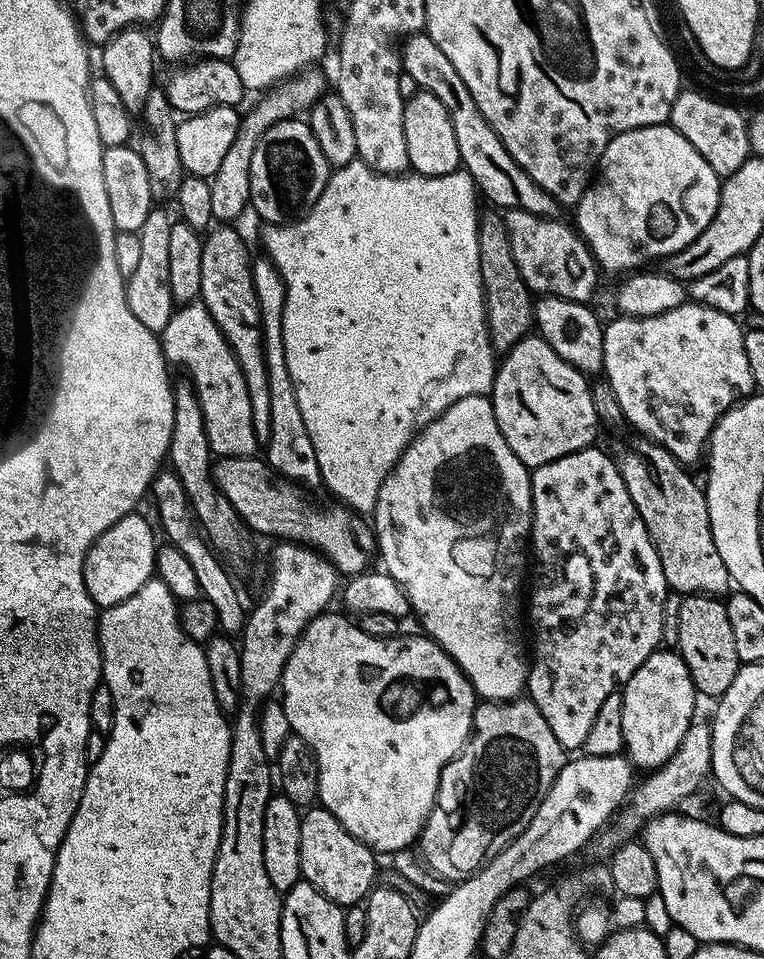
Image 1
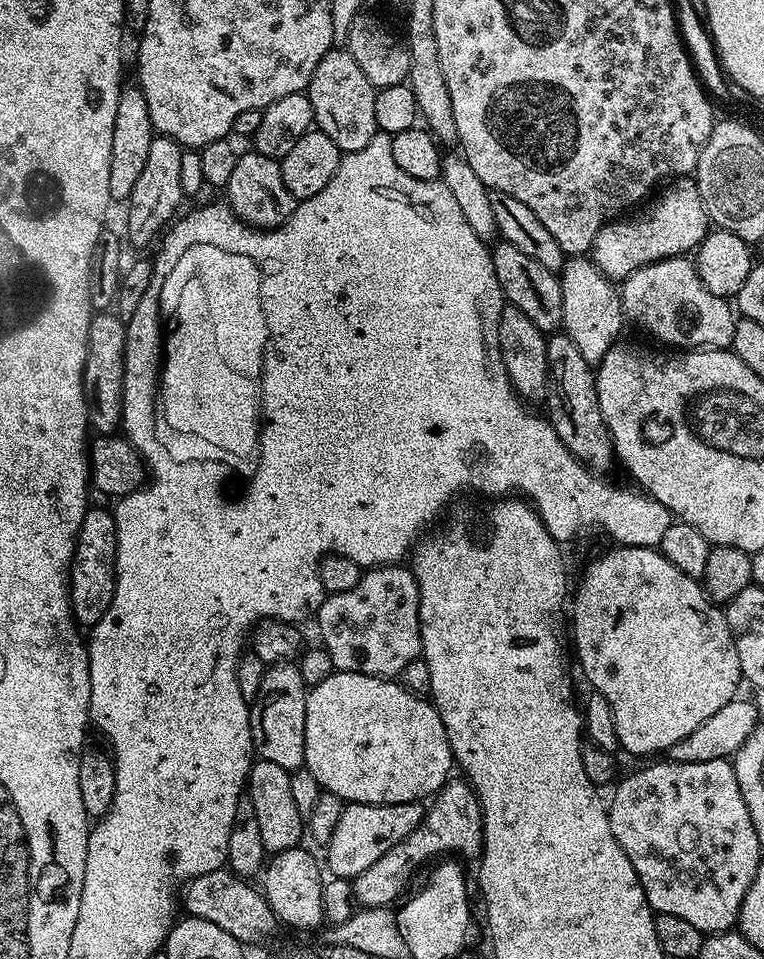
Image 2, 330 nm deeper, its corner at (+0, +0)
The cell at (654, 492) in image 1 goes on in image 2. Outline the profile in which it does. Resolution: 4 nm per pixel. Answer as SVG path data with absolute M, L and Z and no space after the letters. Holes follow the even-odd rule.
M563 330L547 337L548 349L546 350L546 362L548 363L548 390L546 401L548 409L546 415L552 421L558 438L562 438L564 445L579 458L580 463L586 468L591 468L593 473L607 473L607 468L614 464L614 453L612 450L612 439L608 433L606 422L602 418L602 410L598 406L598 390L596 389L596 373L593 365L578 354L578 346L567 336Z

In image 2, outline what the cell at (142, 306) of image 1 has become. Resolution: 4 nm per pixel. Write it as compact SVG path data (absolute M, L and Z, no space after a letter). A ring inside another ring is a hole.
M153 135L146 166L132 193L128 195L128 240L132 244L148 244L159 237L177 219L180 203L186 200L181 183L181 163L185 149L169 136Z

